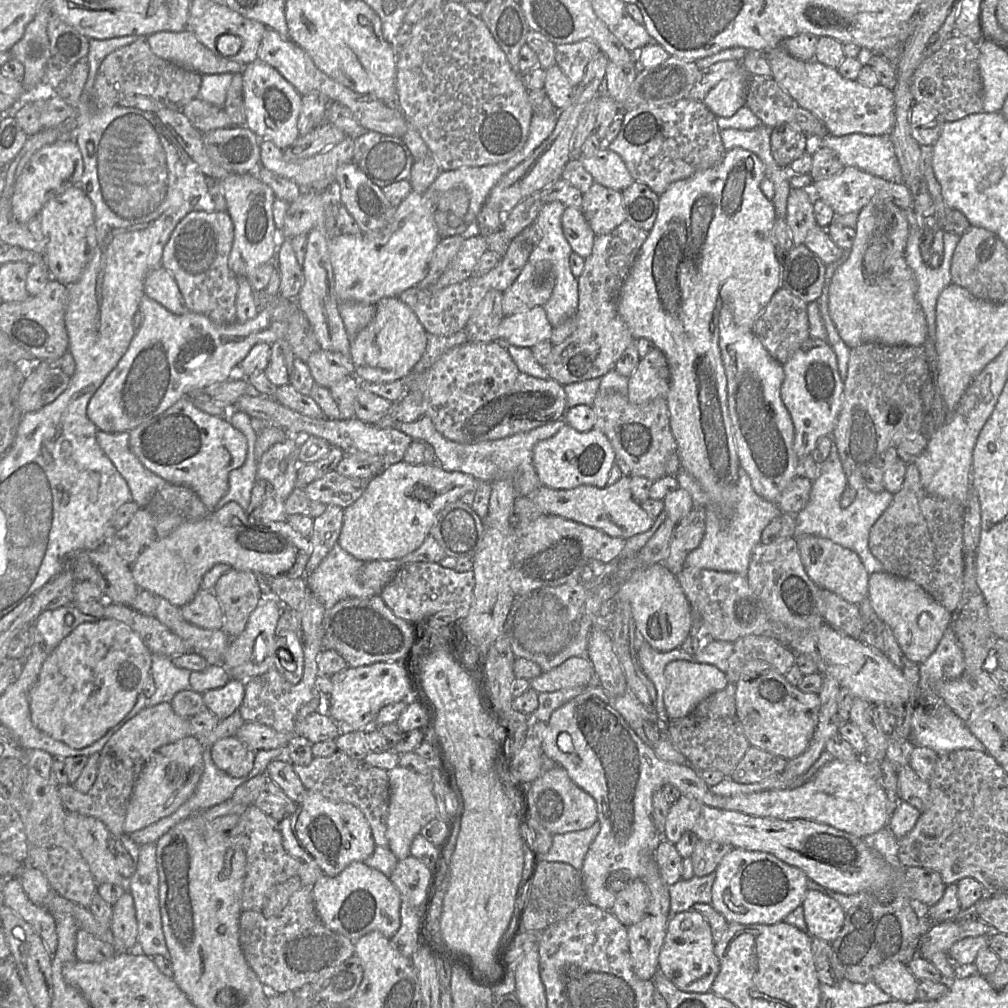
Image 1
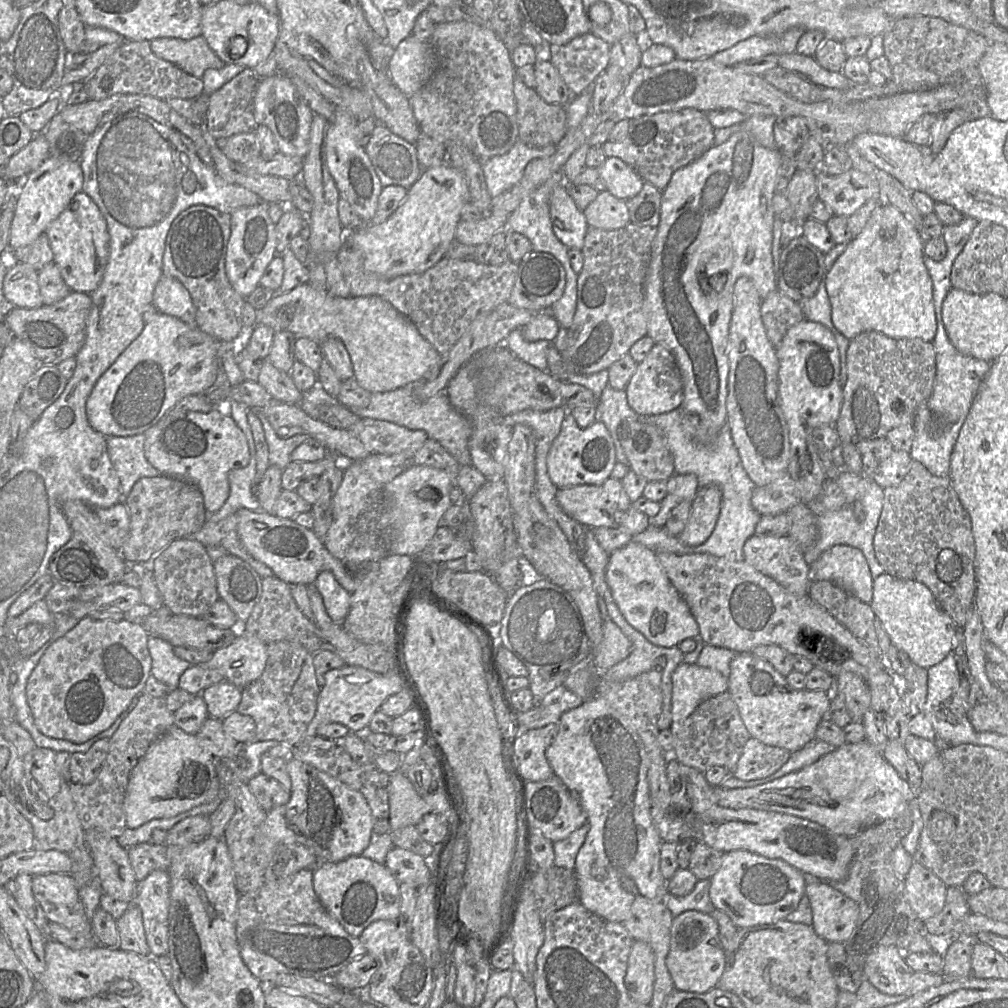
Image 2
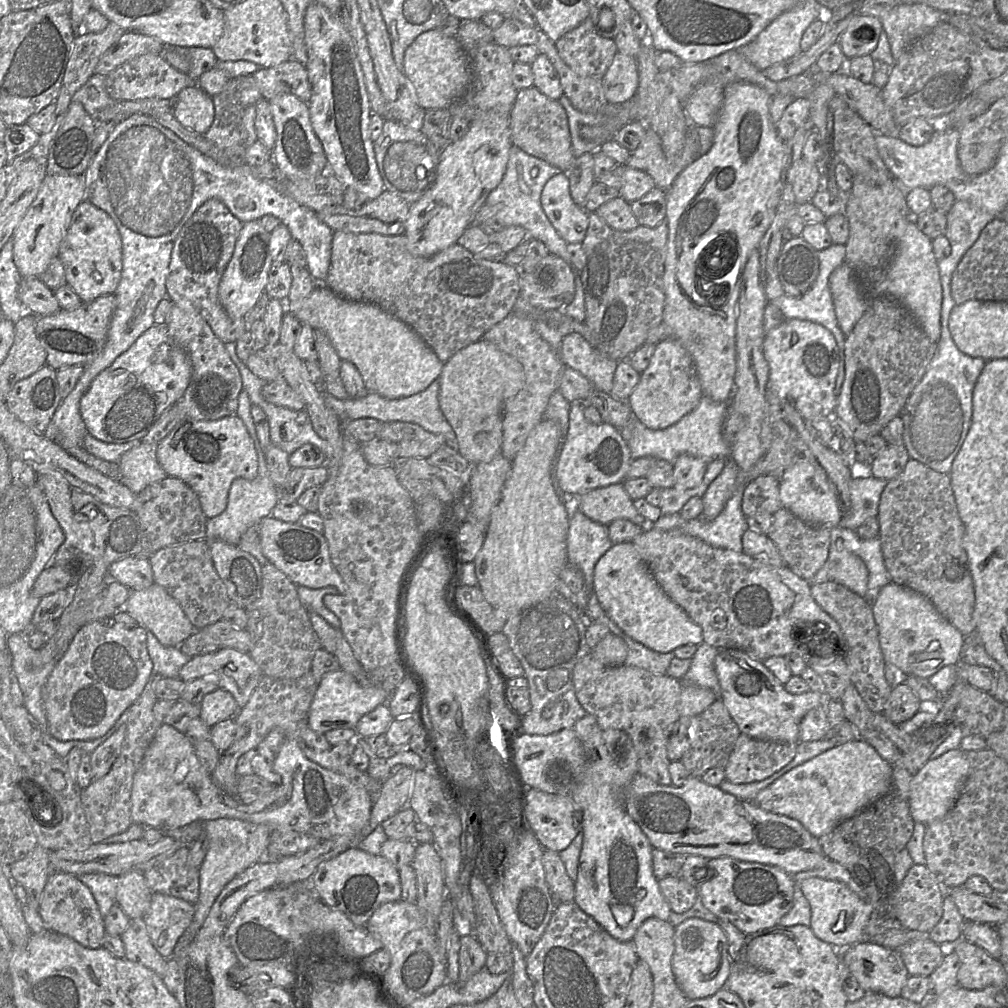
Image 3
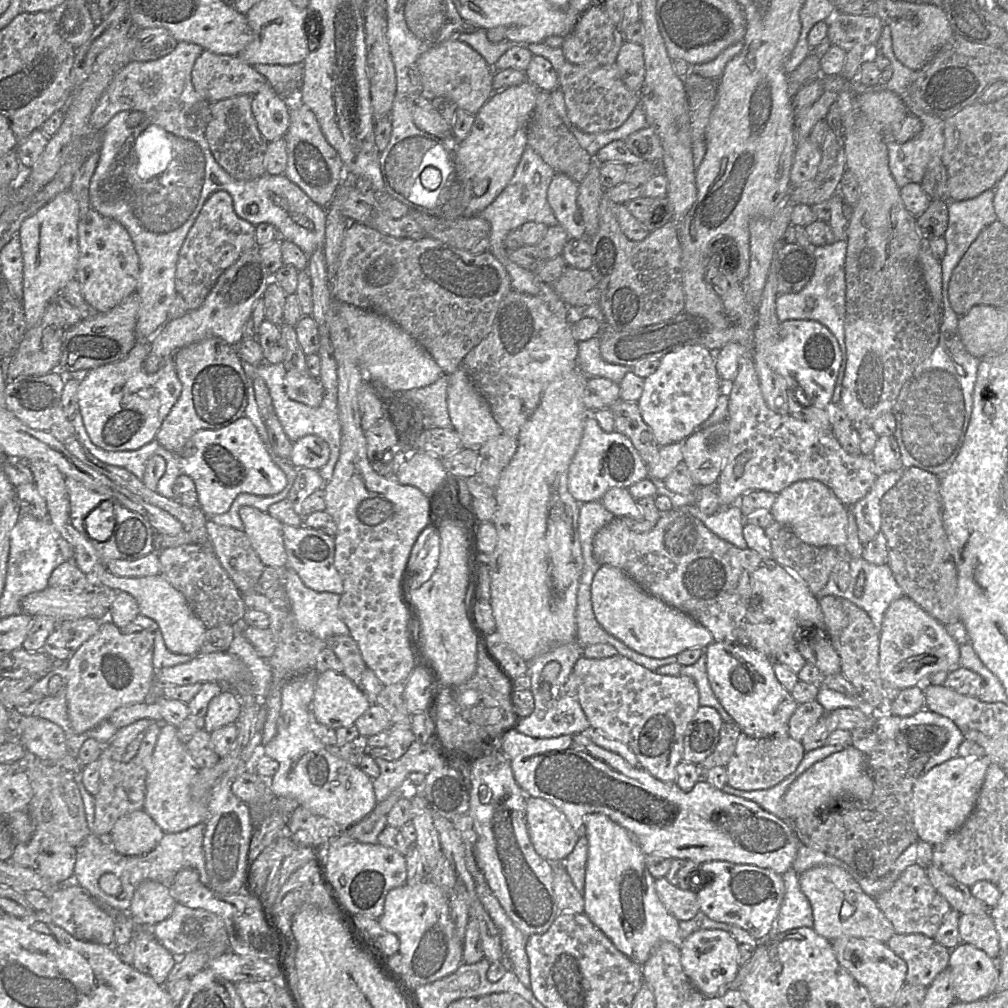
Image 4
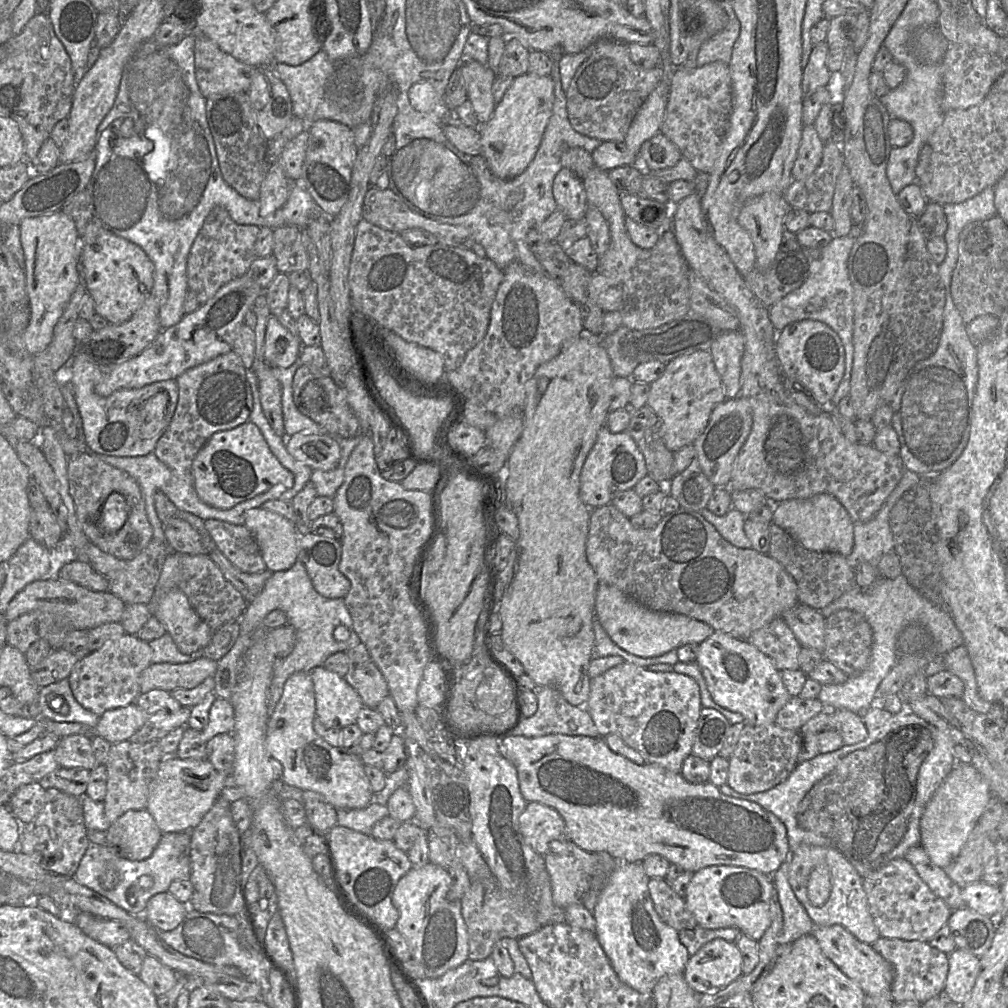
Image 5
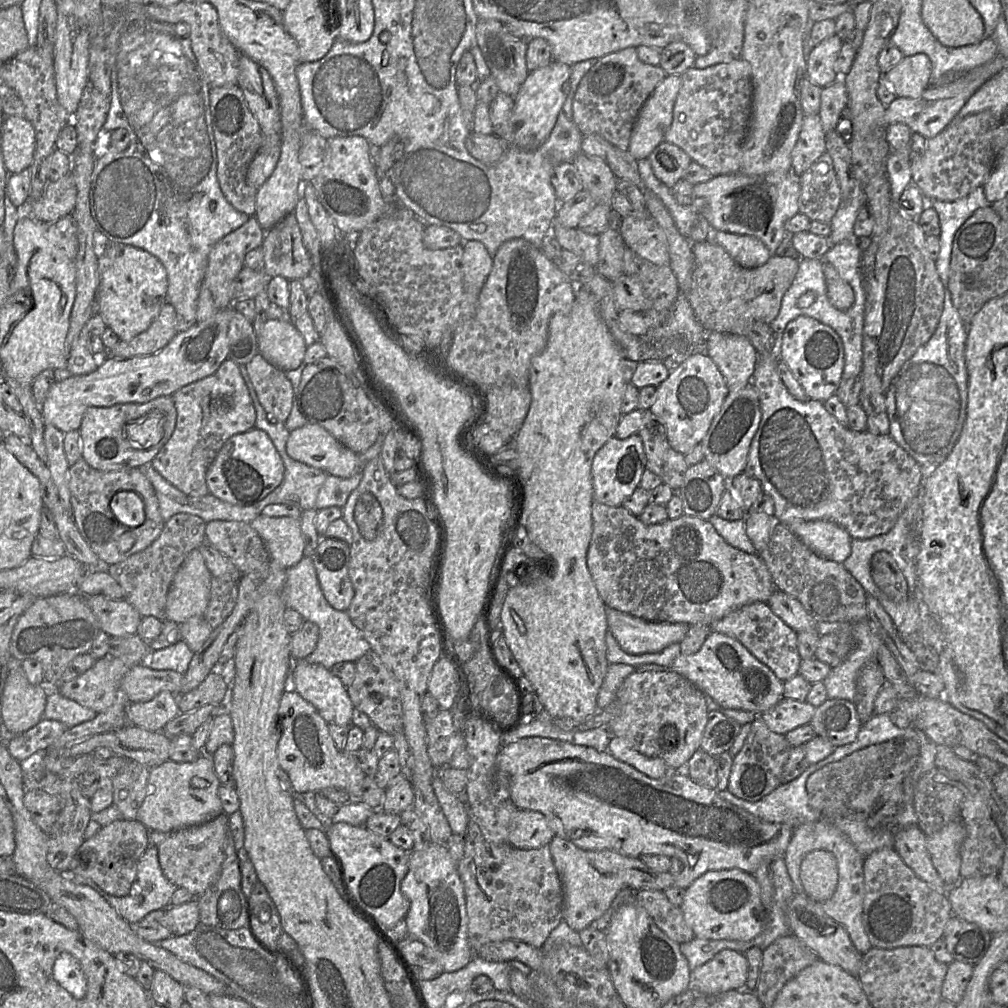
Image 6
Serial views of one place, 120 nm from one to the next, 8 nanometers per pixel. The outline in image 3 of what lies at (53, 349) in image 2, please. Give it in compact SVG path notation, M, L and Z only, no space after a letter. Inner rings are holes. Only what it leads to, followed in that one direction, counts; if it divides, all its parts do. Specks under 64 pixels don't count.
M114 294L102 295L96 299L82 303L73 310L60 309L58 312L38 316L36 334L46 351L46 365L55 370L61 368L85 365L94 360L102 351L109 329L109 325L116 308Z

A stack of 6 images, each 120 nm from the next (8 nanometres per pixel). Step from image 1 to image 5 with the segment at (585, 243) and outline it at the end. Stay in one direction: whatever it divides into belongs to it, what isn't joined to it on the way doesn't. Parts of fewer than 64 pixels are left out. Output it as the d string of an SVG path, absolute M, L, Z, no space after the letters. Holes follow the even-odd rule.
M562 168L554 178L553 197L567 219L579 220L589 205L583 180L568 168Z

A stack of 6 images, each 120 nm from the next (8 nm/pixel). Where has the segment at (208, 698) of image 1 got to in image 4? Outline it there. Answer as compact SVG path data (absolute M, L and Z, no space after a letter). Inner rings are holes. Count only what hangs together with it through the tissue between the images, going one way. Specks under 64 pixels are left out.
M224 689L209 701L201 728L211 733L224 725L234 724L239 713L238 697L233 690Z

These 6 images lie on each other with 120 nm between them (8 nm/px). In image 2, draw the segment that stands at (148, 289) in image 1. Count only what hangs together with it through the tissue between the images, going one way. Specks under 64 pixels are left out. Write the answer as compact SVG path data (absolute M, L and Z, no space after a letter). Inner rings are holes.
M162 274L153 293L153 304L163 314L198 328L196 310L188 290L175 278Z

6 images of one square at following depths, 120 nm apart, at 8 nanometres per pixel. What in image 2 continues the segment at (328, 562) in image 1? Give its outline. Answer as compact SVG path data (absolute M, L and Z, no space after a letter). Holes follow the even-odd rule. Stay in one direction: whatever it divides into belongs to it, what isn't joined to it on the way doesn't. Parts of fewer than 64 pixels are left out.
M328 570L318 575L315 587L322 596L330 619L342 626L350 610L351 593L345 590Z

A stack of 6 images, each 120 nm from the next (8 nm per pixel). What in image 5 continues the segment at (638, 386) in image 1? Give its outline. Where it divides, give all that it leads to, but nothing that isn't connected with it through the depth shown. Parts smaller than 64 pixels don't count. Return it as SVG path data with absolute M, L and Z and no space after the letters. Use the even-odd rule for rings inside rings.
M696 351L675 358L666 364L664 374L650 384L647 406L660 418L663 424L663 439L666 447L676 452L693 442L701 435L709 422L714 408L726 400L720 376L709 351Z

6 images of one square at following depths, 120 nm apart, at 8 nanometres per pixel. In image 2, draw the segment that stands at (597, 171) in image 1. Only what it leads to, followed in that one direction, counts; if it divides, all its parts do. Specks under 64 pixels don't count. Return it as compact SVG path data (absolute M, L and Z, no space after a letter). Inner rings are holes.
M607 157L597 170L607 191L624 201L636 196L645 183L631 166L617 157Z

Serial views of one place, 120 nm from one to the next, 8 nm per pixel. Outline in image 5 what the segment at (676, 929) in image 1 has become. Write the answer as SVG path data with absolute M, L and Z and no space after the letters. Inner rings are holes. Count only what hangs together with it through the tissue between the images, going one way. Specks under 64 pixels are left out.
M716 938L689 957L683 974L688 985L701 994L725 988L742 970L743 958L736 943Z

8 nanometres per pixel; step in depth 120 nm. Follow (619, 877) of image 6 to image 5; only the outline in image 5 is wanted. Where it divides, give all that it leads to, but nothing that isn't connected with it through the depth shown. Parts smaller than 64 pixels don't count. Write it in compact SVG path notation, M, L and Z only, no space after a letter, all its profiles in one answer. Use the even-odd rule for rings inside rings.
M566 839L552 842L544 860L554 904L565 910L571 904L582 902L597 870L596 853L585 851Z

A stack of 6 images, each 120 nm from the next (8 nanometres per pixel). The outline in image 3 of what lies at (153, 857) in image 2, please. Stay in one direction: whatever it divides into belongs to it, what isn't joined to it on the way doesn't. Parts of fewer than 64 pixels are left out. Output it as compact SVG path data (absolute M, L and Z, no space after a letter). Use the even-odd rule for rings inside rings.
M183 845L174 854L145 871L146 883L154 892L174 896L191 904L199 899L199 868L187 863L189 845Z

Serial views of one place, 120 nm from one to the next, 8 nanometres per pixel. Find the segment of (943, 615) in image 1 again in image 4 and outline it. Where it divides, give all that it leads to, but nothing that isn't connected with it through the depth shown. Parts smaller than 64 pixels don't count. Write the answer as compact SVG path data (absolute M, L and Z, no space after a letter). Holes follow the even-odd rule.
M906 595L894 600L887 608L879 639L881 679L900 690L922 685L936 672L952 671L960 666L960 645L948 634L945 625Z

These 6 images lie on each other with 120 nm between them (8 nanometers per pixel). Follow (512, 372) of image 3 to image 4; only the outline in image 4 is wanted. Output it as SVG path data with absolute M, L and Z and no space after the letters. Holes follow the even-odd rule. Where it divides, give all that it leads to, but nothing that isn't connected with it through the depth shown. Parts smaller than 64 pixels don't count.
M462 367L447 375L447 407L454 430L460 436L464 448L478 449L489 439L502 434L502 428L494 419L490 407L484 397L471 382Z

